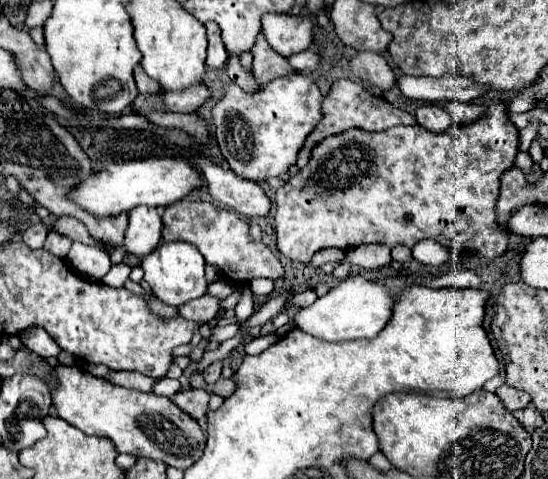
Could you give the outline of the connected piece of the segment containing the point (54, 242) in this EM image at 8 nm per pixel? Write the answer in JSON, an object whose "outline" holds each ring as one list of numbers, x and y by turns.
{"outline":[[50,230,50,232,48,232,46,244,44,244,44,248,46,248,48,252,56,254,58,258,66,258,70,246,72,246,72,240,70,240,70,238,64,238,64,236,56,234,56,230]]}

